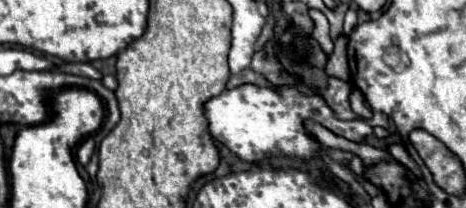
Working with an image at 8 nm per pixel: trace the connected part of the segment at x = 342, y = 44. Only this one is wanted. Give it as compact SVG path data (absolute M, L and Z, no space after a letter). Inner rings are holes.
M341 35L333 41L335 49L333 53L329 55L329 61L325 65L325 71L327 75L331 77L337 77L337 79L343 79L343 81L349 81L349 65L347 65L347 37Z

